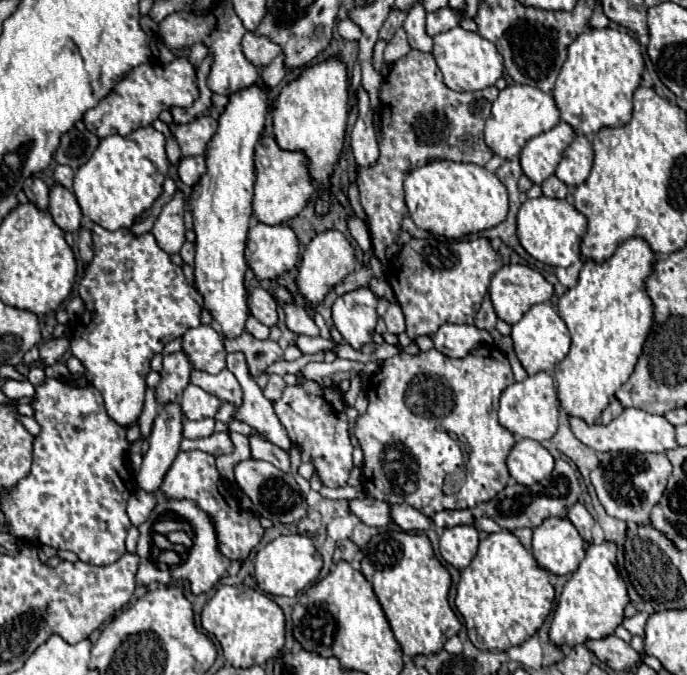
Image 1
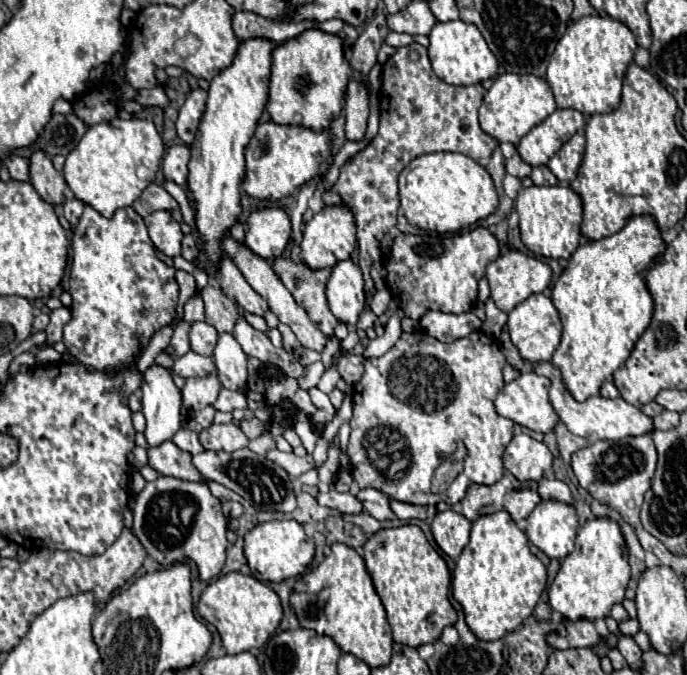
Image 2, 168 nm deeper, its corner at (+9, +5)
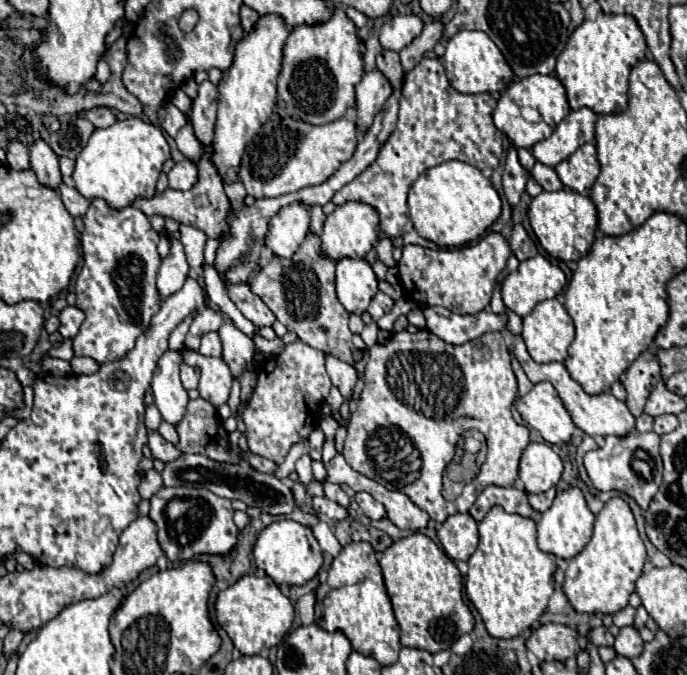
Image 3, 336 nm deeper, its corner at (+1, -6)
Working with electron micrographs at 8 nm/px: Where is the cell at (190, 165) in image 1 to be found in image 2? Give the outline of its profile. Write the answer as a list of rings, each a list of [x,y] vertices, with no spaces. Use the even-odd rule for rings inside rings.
[[[171,146],[163,156],[163,174],[167,180],[173,180],[179,186],[187,186],[187,162],[189,162],[189,148],[187,146]]]

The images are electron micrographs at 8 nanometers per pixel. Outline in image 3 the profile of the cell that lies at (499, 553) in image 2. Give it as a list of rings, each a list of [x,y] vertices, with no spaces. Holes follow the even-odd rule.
[[[493,507],[479,523],[479,545],[469,557],[469,571],[465,577],[465,591],[469,601],[479,611],[485,629],[495,639],[513,639],[545,613],[549,597],[555,591],[553,573],[557,557],[543,553],[537,547],[535,521],[505,513]]]

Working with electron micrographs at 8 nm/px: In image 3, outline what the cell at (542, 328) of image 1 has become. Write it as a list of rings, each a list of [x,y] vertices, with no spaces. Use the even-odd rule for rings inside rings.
[[[557,299],[541,301],[527,317],[523,317],[521,337],[531,359],[537,363],[563,363],[573,335],[573,321]]]

